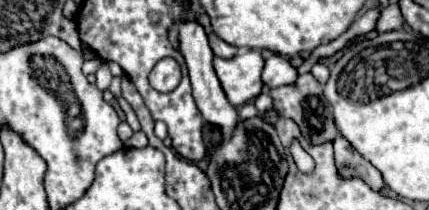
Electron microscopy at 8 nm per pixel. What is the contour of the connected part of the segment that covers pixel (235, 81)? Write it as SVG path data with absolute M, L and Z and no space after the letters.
M242 49L236 59L214 57L214 71L230 105L244 105L260 95L264 87L260 79L262 67L264 59L256 49Z

